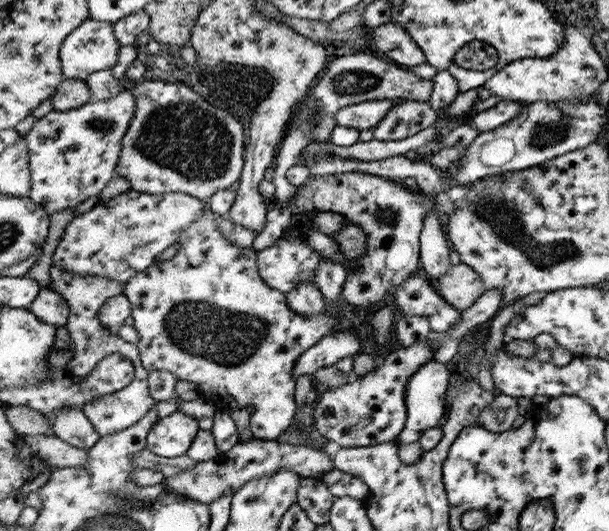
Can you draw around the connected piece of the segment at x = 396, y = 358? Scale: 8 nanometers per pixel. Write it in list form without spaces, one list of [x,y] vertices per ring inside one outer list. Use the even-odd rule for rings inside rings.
[[[428,336],[407,349],[397,346],[375,371],[361,378],[353,377],[349,384],[337,389],[316,390],[312,397],[316,432],[343,448],[368,447],[397,441],[407,422],[404,401],[407,382],[421,366],[433,362],[435,350],[437,349],[431,345]]]

